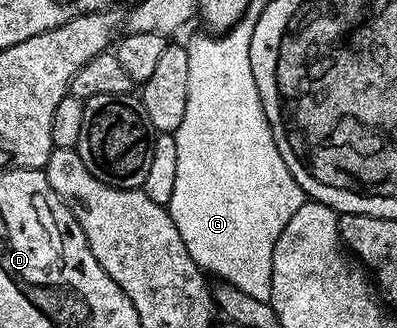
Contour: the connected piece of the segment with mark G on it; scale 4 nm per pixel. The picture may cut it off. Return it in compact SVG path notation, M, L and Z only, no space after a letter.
M245 16L231 30L217 36L212 32L196 34L186 42L190 56L190 80L186 91L186 116L182 116L182 124L176 130L178 144L178 172L174 176L174 196L170 196L170 204L166 207L169 216L174 220L174 228L178 228L178 236L182 236L182 244L186 244L186 252L213 279L228 282L234 288L254 296L254 300L271 302L270 284L272 283L272 261L274 260L274 244L278 244L278 236L282 236L282 228L290 224L290 216L302 208L306 200L303 188L290 176L290 168L286 168L286 160L282 160L282 152L278 152L278 144L274 144L274 136L270 124L266 120L266 112L262 108L262 96L258 96L258 84L254 84L254 68L250 68L250 36L256 23L255 17Z

